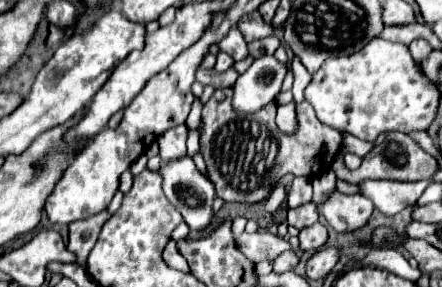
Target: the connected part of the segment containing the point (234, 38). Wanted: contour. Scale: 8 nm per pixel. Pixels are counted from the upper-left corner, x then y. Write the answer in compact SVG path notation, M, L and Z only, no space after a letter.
M234 26L234 30L230 30L230 34L226 34L226 38L218 46L222 52L230 54L236 62L244 60L248 56L248 46L246 46L246 40L242 38L238 26Z

